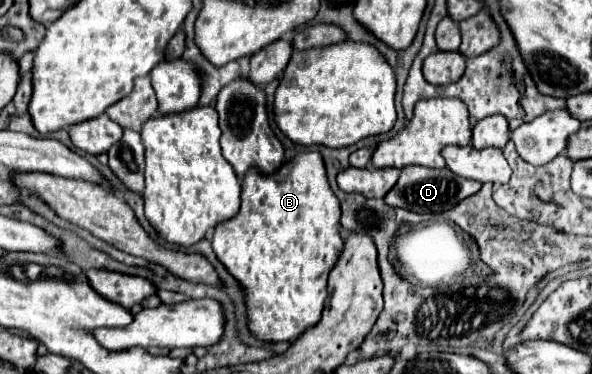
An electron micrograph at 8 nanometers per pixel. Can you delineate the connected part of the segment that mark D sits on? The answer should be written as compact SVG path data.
M408 165L400 169L400 179L398 183L386 193L384 201L390 207L402 207L414 213L440 213L448 211L454 205L458 205L462 199L478 193L482 183L472 181L472 179L460 179L460 175L452 173L448 167L444 169L430 169L430 167L420 167L420 165Z

